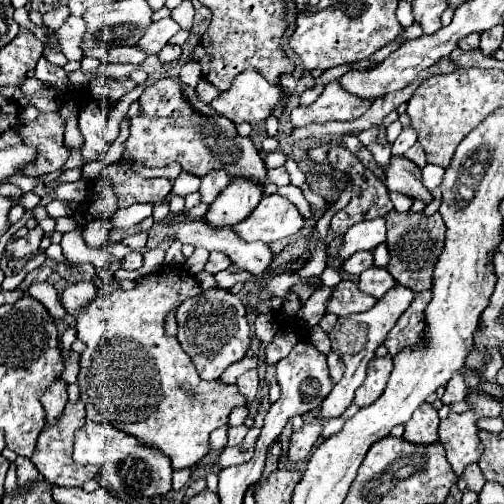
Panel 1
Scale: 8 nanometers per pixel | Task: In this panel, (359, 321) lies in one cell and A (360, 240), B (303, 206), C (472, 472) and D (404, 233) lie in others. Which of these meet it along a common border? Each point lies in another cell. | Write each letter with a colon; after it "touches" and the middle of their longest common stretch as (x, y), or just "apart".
A: apart
B: apart
C: apart
D: touches (407, 286)

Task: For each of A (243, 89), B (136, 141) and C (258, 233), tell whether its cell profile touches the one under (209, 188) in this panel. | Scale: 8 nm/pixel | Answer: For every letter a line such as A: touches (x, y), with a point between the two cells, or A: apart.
A: apart
B: touches (217, 169)
C: apart

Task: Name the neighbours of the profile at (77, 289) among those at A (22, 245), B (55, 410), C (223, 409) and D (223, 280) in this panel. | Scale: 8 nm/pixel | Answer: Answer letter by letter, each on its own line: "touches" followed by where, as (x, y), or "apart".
A: apart
B: apart
C: touches (87, 304)
D: apart

